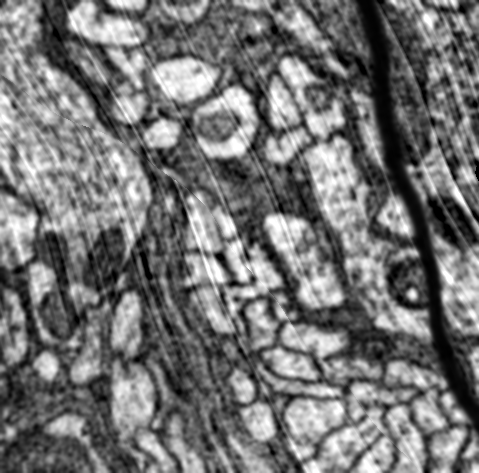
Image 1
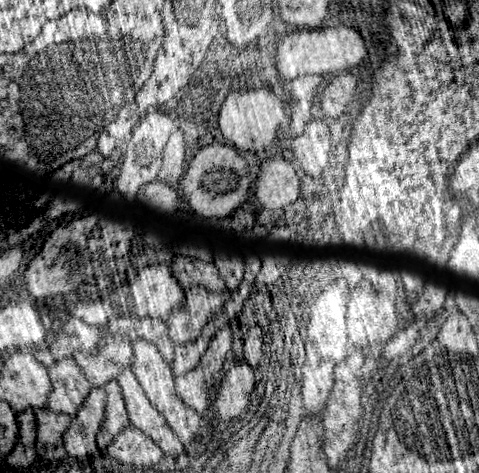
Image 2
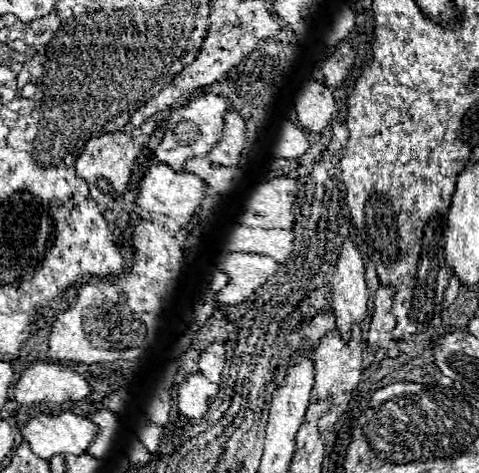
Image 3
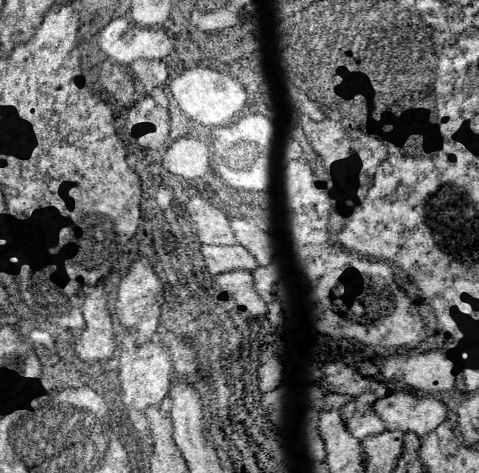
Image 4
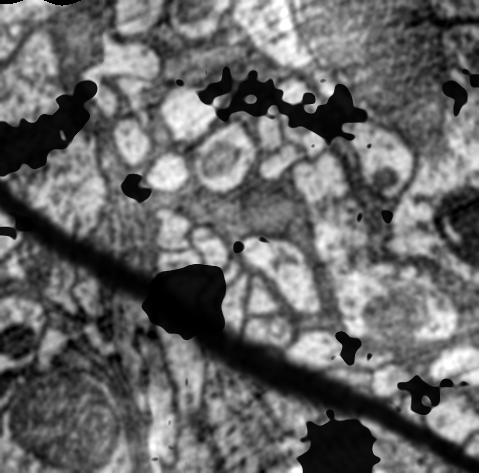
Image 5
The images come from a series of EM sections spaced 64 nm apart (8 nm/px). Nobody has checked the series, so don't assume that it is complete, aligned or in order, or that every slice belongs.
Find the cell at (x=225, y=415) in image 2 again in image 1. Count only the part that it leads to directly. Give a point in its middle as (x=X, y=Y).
(x=258, y=419)

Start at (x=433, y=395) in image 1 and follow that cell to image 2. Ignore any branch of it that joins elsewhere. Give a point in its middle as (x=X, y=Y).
(x=70, y=389)

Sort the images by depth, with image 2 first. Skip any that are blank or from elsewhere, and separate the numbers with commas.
2, 5, 3, 4, 1

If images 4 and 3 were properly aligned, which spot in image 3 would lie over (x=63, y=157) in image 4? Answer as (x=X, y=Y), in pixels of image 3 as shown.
(x=402, y=135)

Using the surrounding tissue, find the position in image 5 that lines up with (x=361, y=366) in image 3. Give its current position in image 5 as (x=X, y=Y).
(x=112, y=349)

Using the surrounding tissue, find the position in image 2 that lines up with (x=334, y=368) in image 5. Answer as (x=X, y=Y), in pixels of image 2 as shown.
(x=145, y=321)

